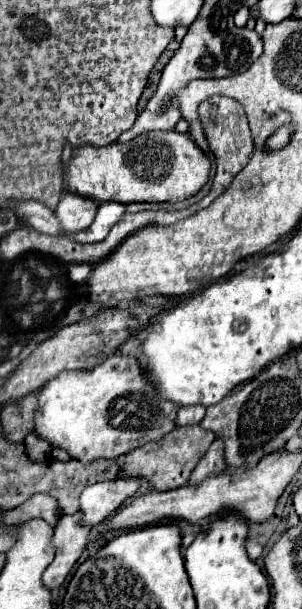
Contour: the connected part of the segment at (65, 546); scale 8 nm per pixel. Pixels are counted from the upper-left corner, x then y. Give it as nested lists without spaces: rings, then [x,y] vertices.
[[[74,513],[74,515],[64,515],[56,529],[54,529],[54,537],[52,537],[52,545],[54,545],[54,561],[46,567],[44,571],[44,585],[54,591],[58,589],[68,573],[72,571],[72,567],[76,565],[78,557],[82,555],[86,543],[88,543],[88,527],[80,525],[80,517],[82,513]]]

